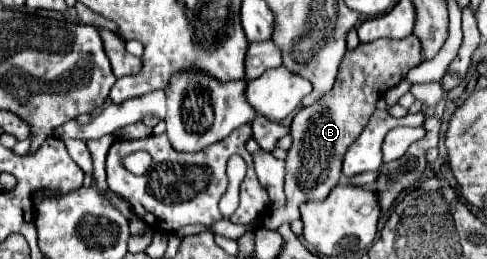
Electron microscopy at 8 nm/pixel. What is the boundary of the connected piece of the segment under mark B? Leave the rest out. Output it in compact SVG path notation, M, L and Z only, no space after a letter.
M415 35L403 39L377 39L361 43L357 49L347 51L339 67L333 91L329 91L319 103L303 107L291 125L293 147L287 153L285 173L285 195L287 205L269 211L263 217L263 227L277 229L285 221L301 217L299 205L309 201L323 201L341 179L341 163L349 145L361 135L369 117L375 111L375 103L385 91L395 87L409 69L423 61L421 43Z

